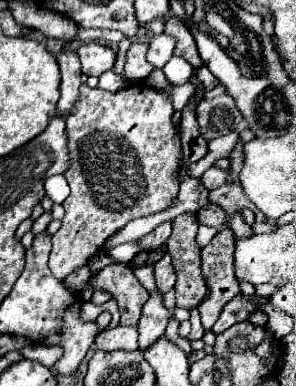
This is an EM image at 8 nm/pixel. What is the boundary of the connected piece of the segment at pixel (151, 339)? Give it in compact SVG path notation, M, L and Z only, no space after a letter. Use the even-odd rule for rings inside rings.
M158 292L150 294L150 300L142 308L142 318L138 324L138 350L146 352L166 330L168 320L170 320L170 310L164 308L162 296Z

